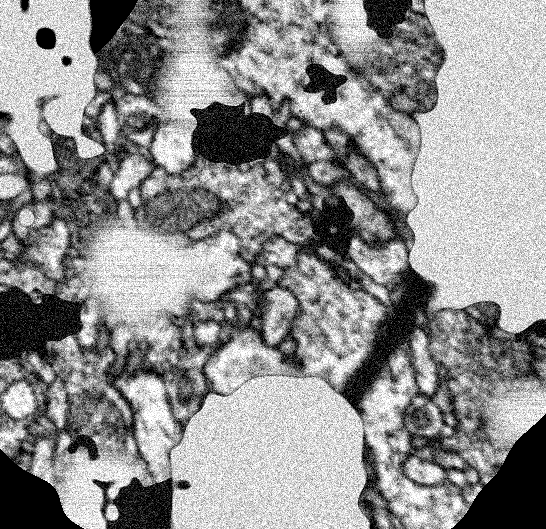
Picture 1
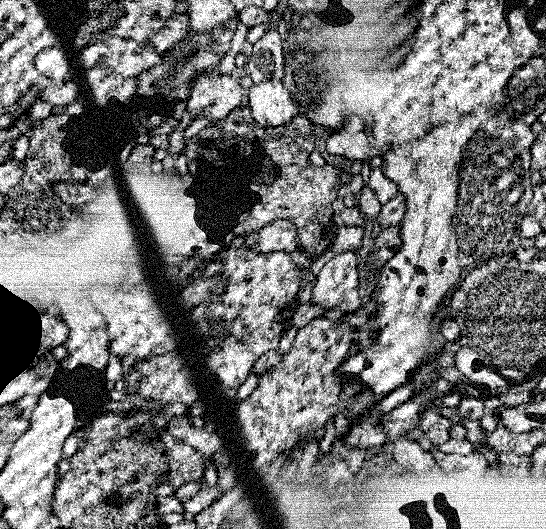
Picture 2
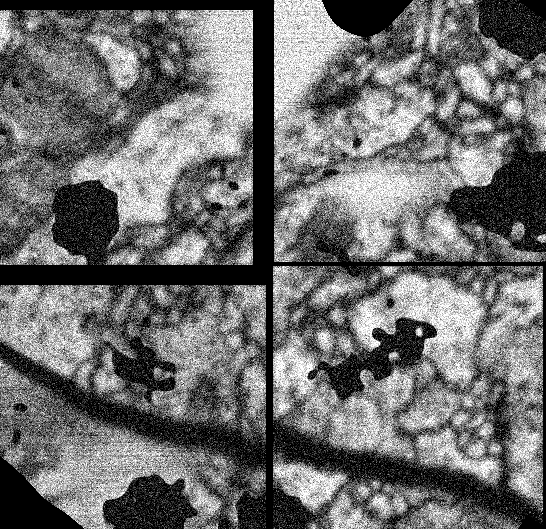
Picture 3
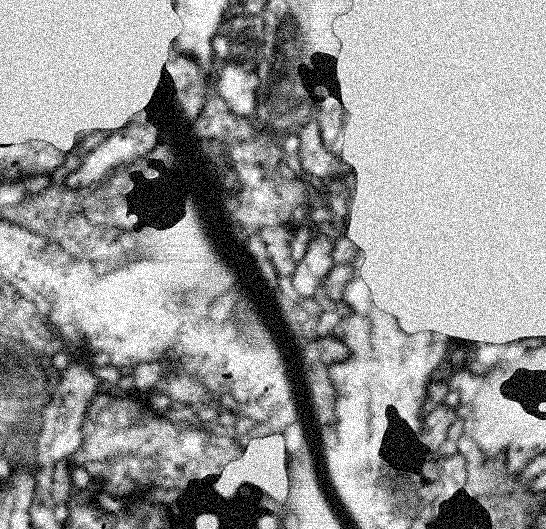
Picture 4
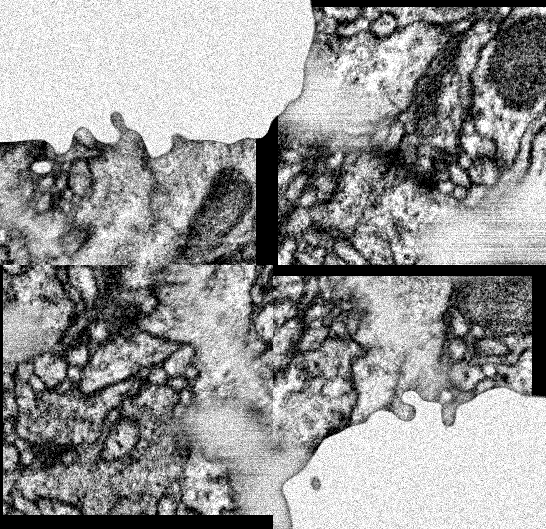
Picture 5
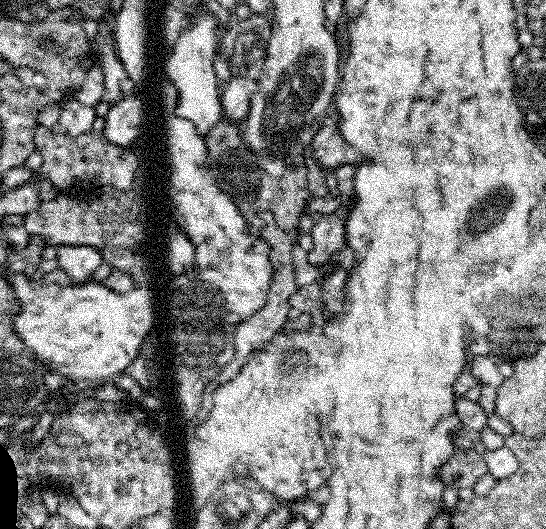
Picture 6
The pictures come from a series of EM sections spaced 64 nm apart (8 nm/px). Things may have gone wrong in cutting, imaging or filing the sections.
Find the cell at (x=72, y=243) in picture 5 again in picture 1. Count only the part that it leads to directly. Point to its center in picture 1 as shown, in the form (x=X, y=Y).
(x=337, y=139)

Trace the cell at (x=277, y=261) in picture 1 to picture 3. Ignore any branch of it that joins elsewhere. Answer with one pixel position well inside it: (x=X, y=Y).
(x=231, y=317)

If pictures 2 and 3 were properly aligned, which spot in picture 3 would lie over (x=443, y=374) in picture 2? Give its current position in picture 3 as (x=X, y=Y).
(x=158, y=81)

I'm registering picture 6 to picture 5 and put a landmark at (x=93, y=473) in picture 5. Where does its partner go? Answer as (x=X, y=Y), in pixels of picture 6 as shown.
(x=120, y=216)

